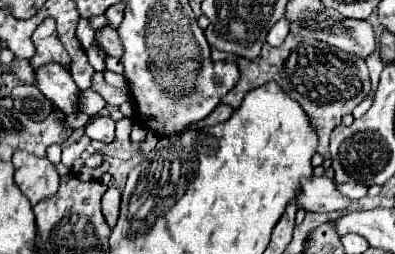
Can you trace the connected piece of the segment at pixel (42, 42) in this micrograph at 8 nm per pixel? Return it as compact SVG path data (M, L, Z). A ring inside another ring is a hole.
M46 19L46 23L42 23L34 31L32 41L36 45L36 55L30 59L34 69L38 69L38 67L42 67L46 63L60 63L64 67L70 65L70 55L66 53L66 49L58 41L54 19Z

